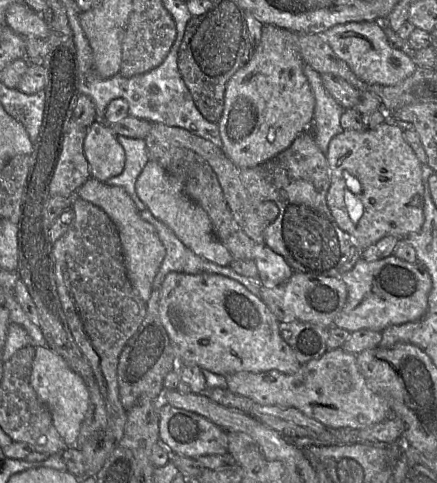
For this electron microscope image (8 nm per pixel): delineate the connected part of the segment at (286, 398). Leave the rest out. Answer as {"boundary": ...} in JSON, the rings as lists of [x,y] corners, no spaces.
{"boundary":[[[342,348],[327,350],[320,358],[301,366],[295,374],[277,370],[226,375],[228,389],[260,405],[293,407],[328,429],[361,430],[392,415],[387,401],[369,388],[356,363],[356,355]]]}

